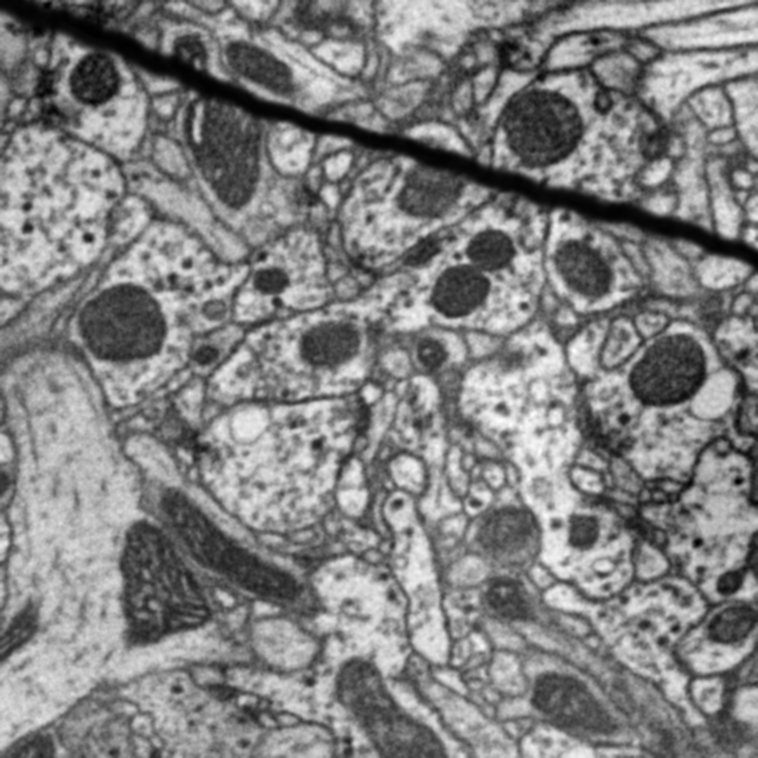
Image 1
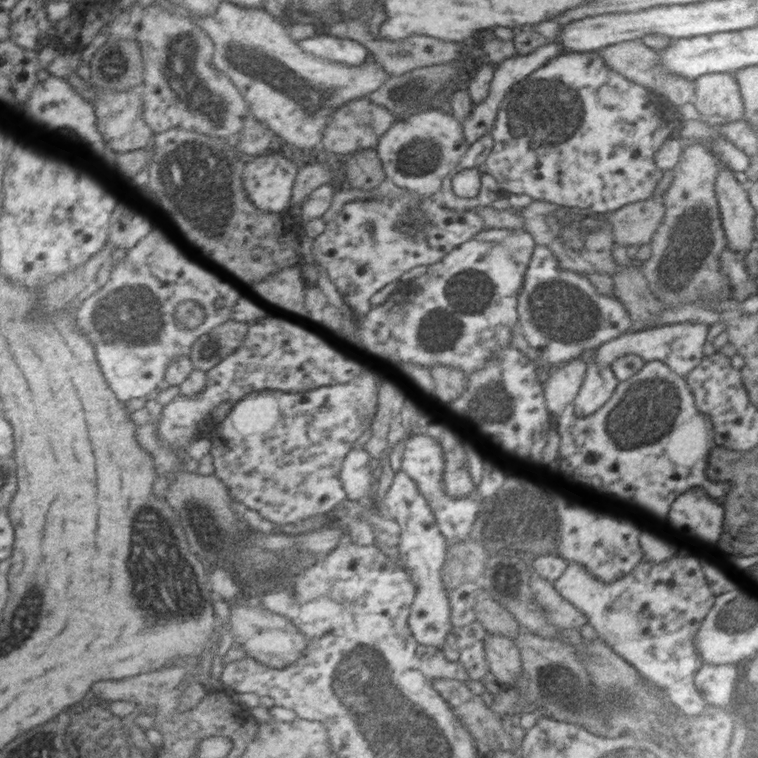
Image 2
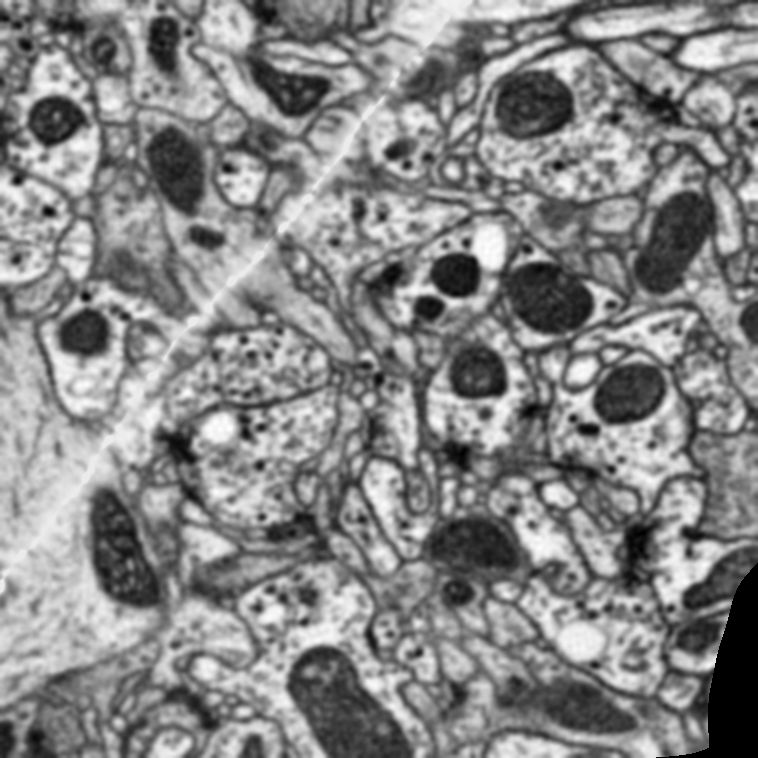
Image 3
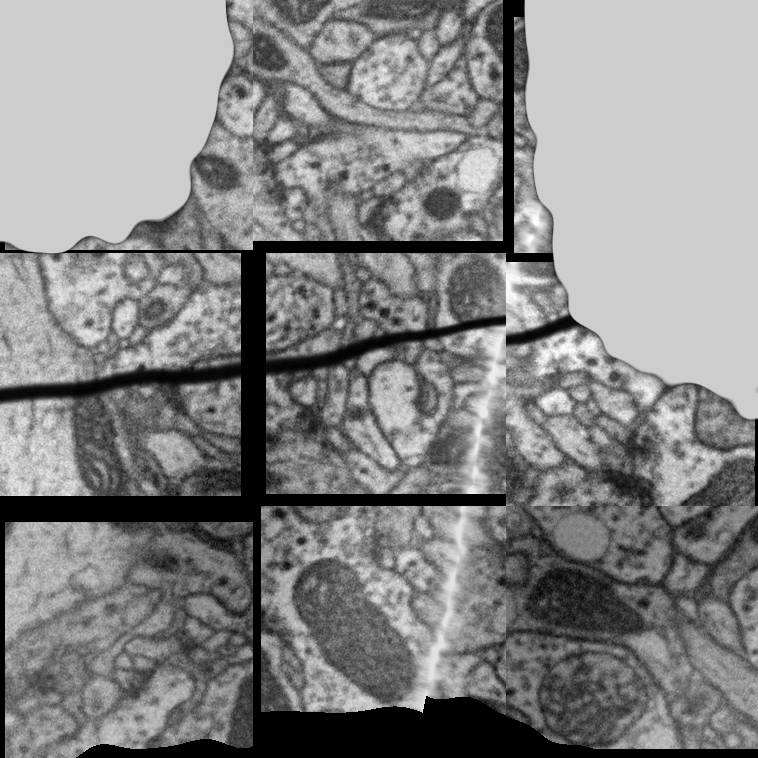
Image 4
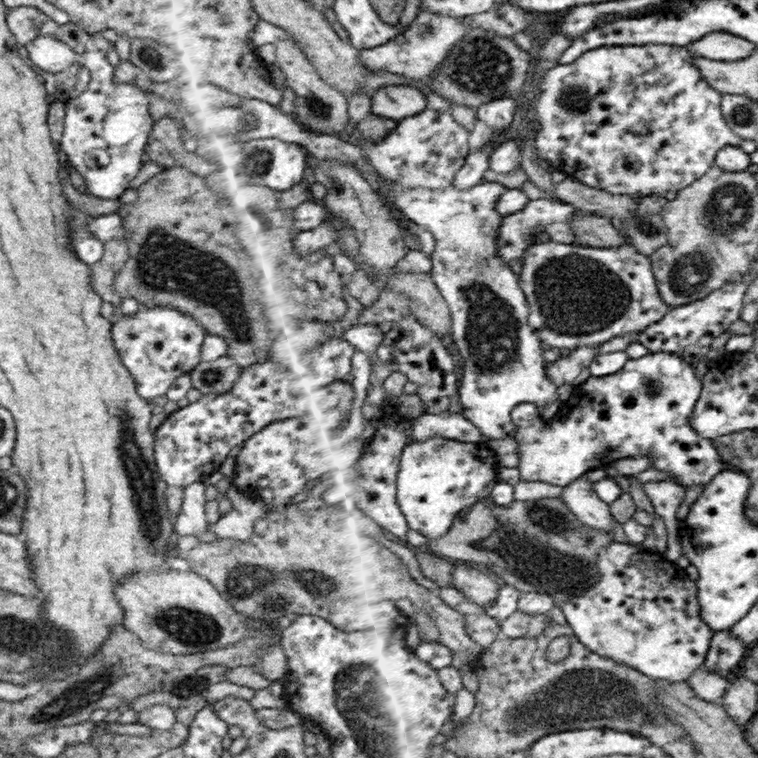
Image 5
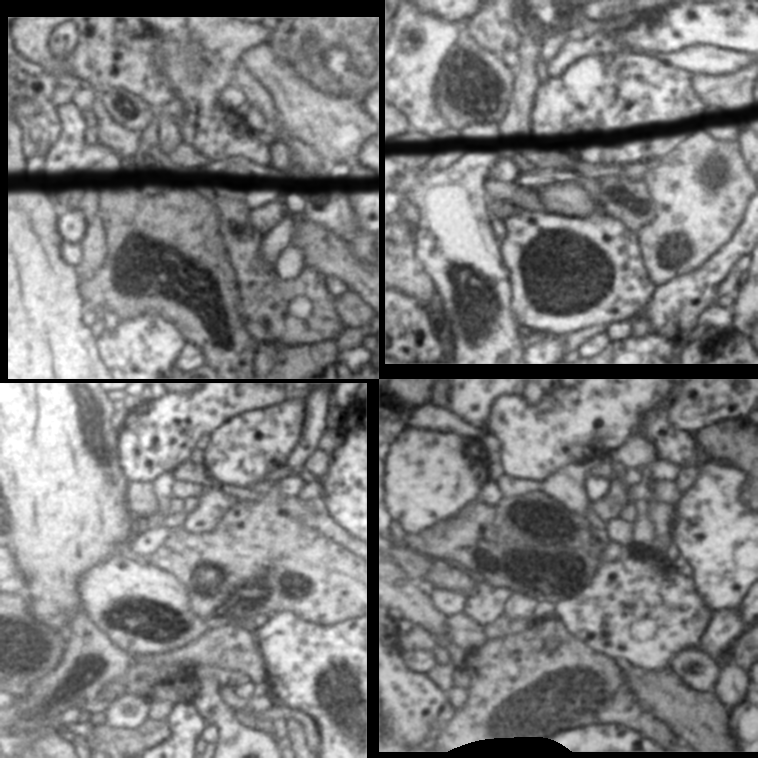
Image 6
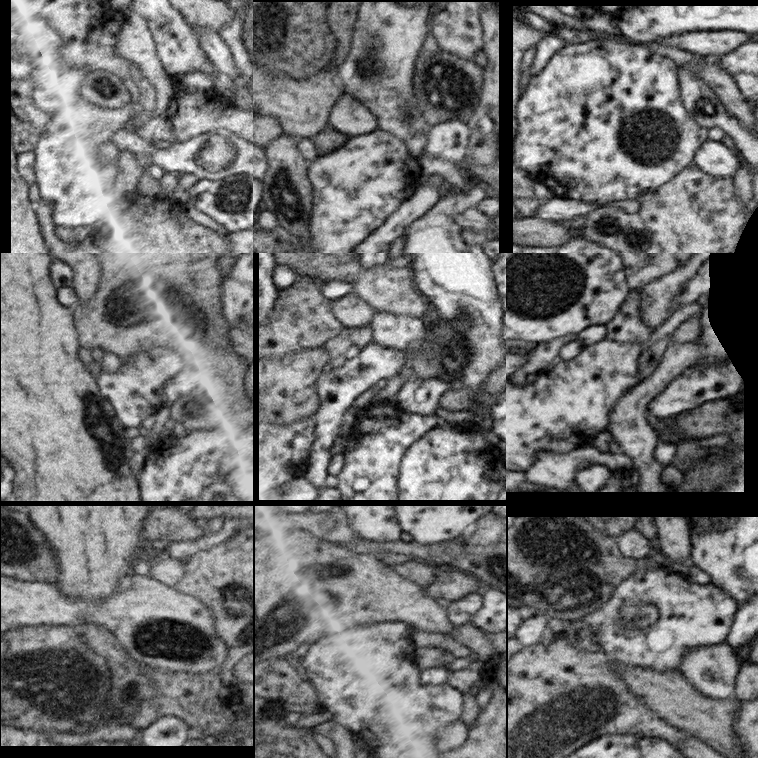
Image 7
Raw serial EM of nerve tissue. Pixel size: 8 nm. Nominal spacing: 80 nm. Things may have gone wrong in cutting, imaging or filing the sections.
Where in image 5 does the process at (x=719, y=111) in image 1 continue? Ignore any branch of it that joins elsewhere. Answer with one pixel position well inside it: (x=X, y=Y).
(x=751, y=121)

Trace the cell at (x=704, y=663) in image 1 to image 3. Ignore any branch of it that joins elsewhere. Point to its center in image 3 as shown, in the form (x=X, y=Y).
(x=699, y=648)

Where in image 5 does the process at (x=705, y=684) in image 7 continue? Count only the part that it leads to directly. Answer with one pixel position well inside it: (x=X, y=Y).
(x=709, y=686)

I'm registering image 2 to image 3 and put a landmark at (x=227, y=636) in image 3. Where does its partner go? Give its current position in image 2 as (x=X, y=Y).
(x=263, y=636)

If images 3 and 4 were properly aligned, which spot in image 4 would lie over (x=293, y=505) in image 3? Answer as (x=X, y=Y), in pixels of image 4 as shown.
(x=301, y=412)

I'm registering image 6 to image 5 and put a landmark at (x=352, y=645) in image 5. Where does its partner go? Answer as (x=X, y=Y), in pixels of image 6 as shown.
(x=326, y=639)

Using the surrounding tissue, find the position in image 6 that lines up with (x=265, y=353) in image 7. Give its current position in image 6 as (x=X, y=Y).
(x=267, y=351)

